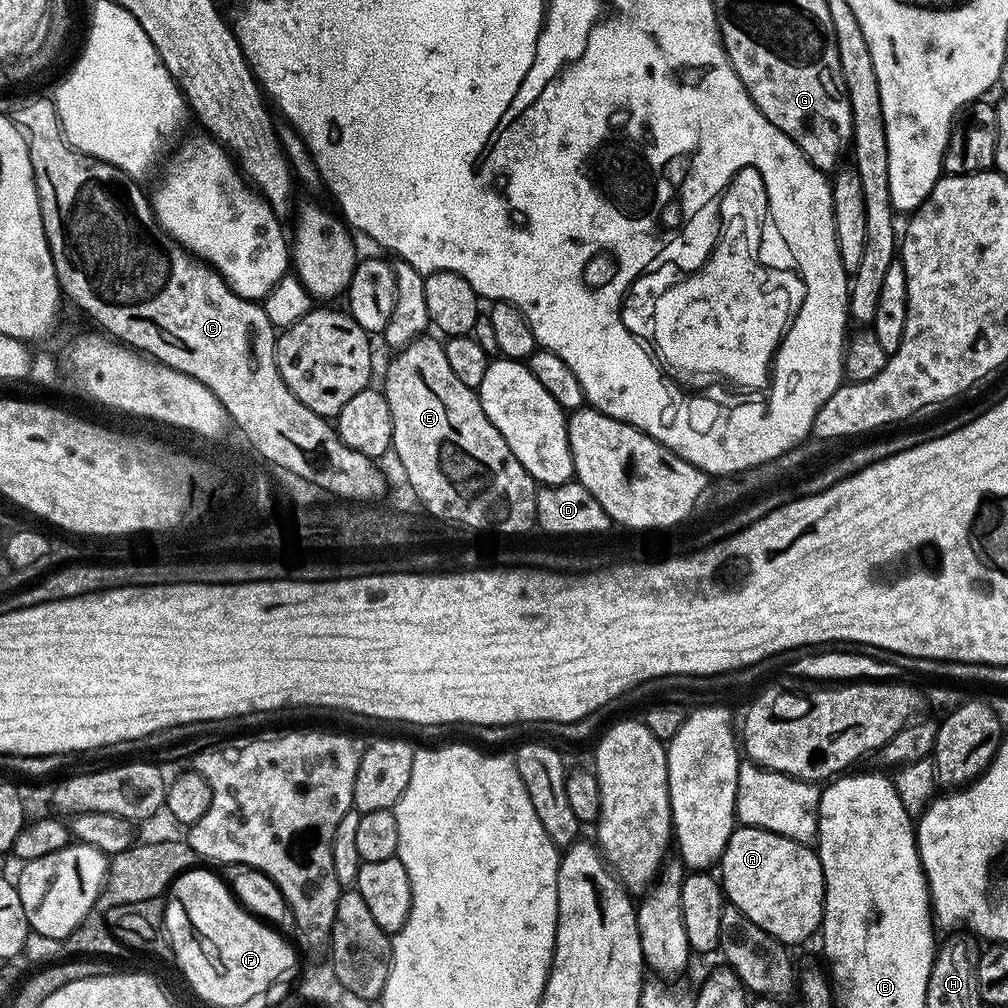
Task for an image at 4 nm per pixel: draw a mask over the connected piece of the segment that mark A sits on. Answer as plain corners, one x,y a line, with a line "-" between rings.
737,827
720,859
718,876
727,903
782,944
800,944
819,933
820,924
824,921
824,875
819,855
809,845
799,844
797,840
791,840
782,834
767,832
764,828

